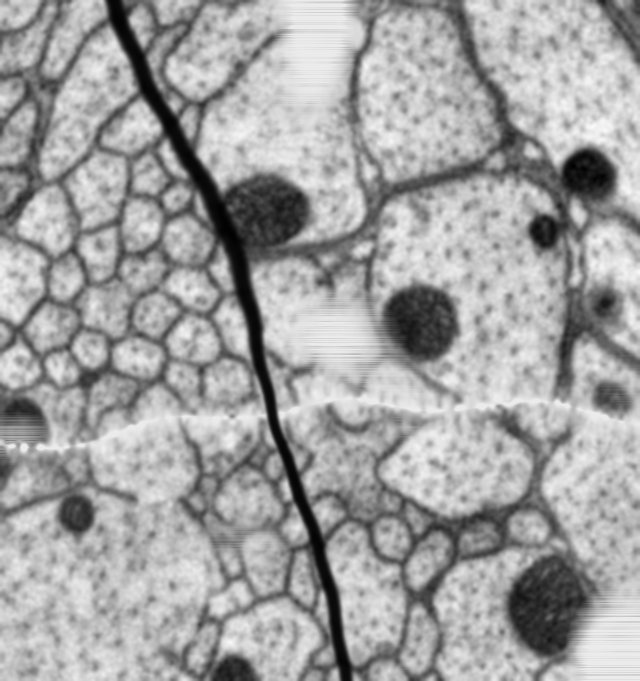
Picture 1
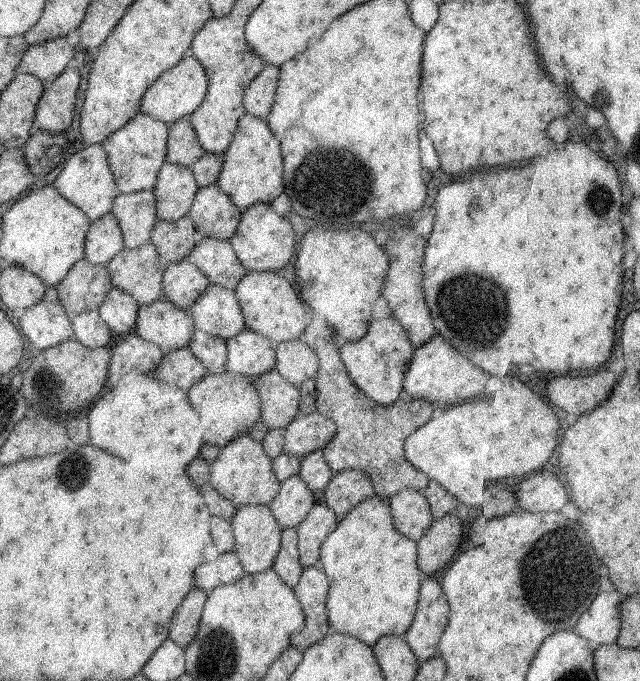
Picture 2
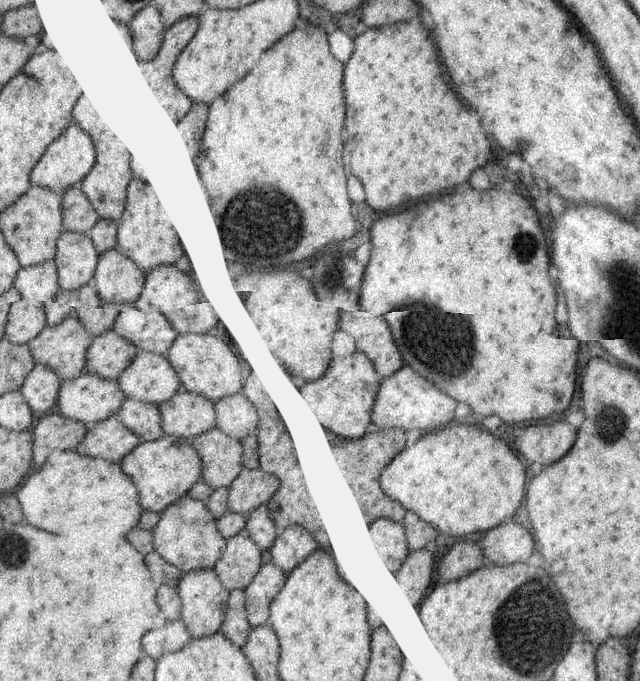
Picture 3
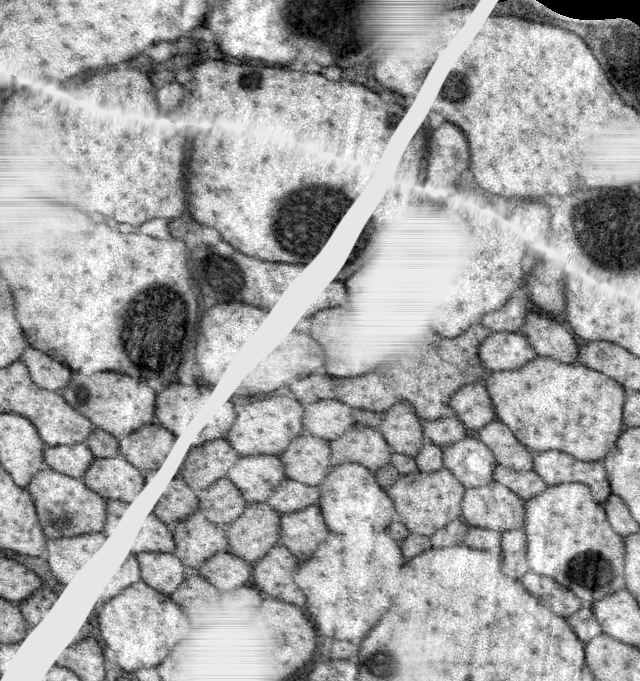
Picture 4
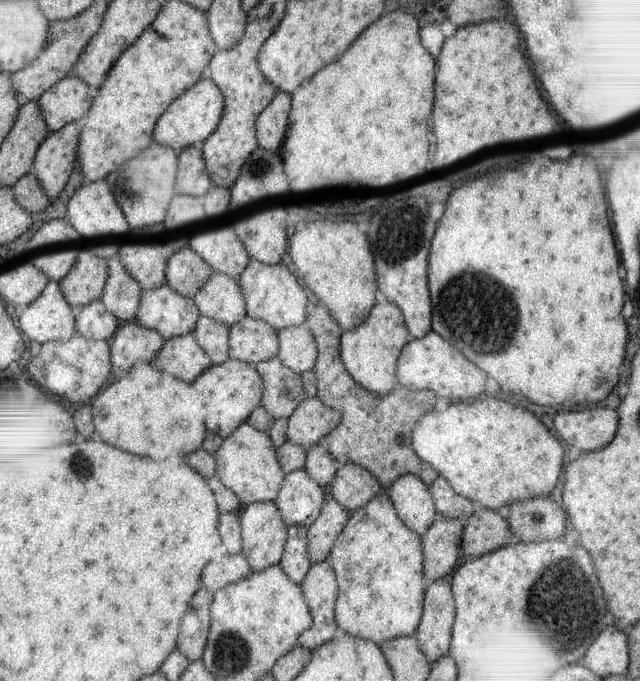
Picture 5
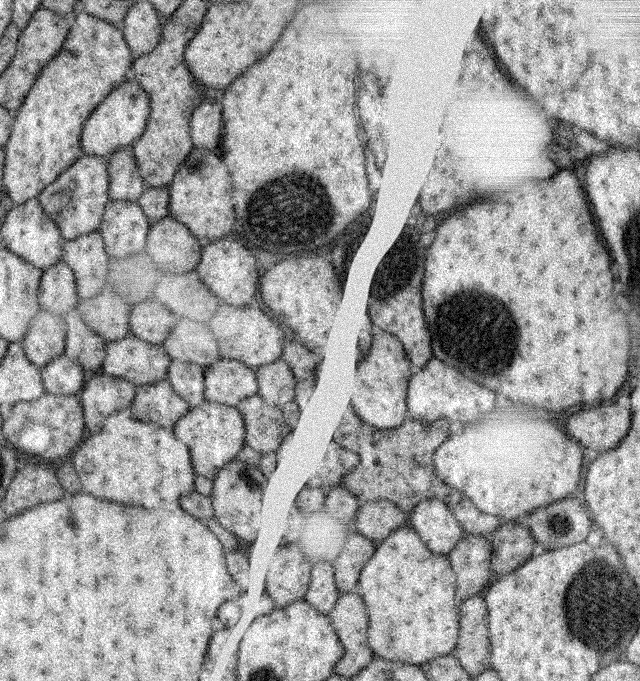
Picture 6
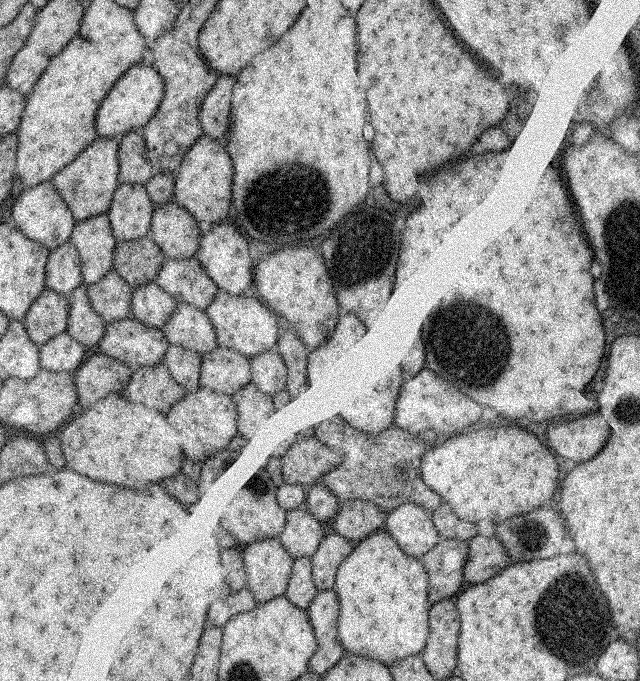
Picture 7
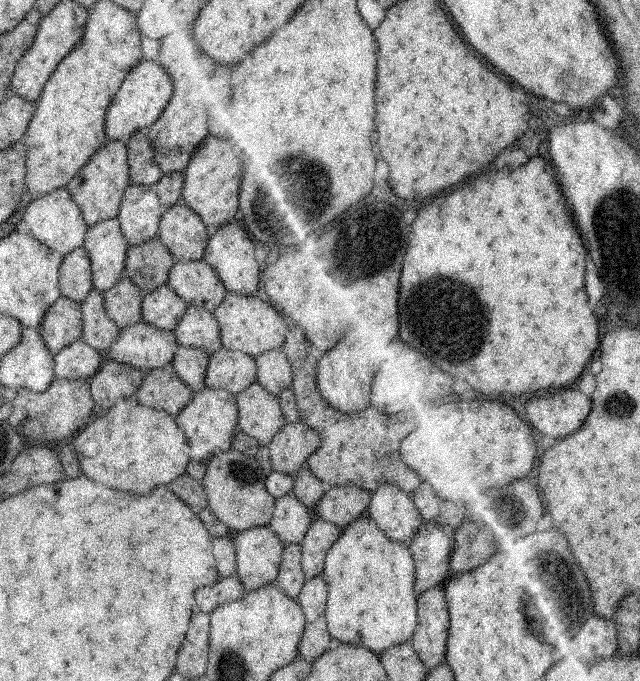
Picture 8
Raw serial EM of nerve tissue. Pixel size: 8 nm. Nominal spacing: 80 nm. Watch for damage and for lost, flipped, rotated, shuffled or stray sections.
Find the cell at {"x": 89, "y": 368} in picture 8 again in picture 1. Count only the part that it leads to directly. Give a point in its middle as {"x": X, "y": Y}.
{"x": 58, "y": 366}

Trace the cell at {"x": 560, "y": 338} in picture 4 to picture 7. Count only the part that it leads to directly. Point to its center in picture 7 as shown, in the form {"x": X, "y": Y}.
{"x": 445, "y": 563}

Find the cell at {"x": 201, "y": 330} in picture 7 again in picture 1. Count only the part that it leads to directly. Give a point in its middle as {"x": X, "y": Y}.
{"x": 190, "y": 338}

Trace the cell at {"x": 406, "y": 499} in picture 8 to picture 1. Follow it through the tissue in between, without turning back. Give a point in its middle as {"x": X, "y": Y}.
{"x": 391, "y": 535}

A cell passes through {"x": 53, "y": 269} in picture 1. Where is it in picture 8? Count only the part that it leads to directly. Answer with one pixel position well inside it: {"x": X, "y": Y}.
{"x": 75, "y": 282}

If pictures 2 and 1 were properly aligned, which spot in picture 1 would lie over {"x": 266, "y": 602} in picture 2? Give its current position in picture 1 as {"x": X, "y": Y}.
{"x": 282, "y": 623}

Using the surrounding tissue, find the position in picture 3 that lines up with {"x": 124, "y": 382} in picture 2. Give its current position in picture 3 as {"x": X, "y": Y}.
{"x": 49, "y": 463}

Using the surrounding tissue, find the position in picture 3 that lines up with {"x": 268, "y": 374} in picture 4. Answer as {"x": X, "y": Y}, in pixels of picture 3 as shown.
{"x": 277, "y": 333}

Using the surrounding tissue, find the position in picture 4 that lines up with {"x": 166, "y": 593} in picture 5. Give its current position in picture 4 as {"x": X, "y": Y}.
{"x": 515, "y": 613}

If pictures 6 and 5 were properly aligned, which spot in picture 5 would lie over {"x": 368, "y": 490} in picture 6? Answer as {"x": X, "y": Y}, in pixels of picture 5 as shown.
{"x": 349, "y": 451}

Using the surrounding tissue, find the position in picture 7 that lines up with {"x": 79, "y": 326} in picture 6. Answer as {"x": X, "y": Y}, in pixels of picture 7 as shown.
{"x": 80, "y": 308}

